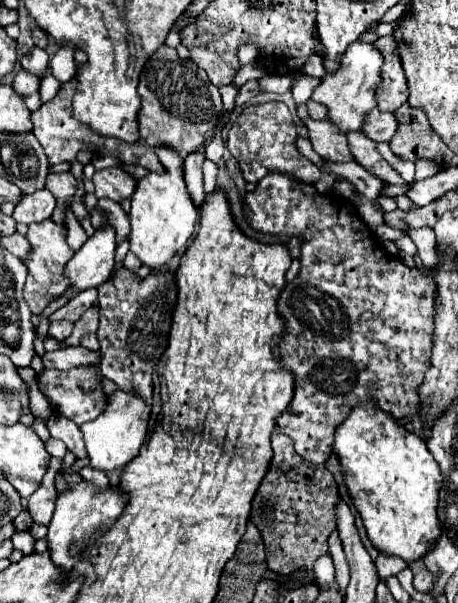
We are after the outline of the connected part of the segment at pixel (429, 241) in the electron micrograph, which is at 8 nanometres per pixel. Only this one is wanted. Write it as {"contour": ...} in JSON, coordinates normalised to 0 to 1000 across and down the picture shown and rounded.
{"contour":[[[943,378],[895,380],[891,391],[913,411],[913,425],[921,428],[926,441],[934,444],[934,454],[943,458],[943,441],[956,434],[948,408],[952,408],[952,391]]]}

